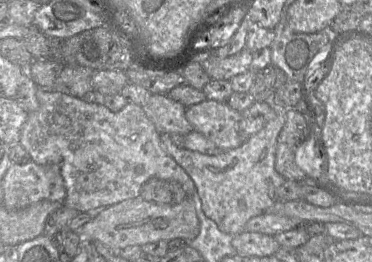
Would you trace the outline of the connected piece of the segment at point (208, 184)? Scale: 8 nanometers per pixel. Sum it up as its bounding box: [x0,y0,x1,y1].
[160,108,286,235]

